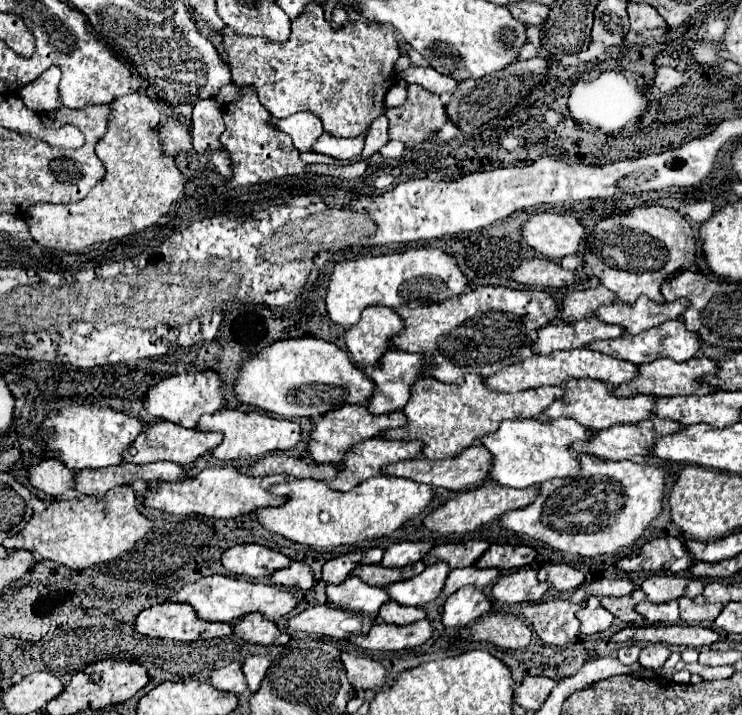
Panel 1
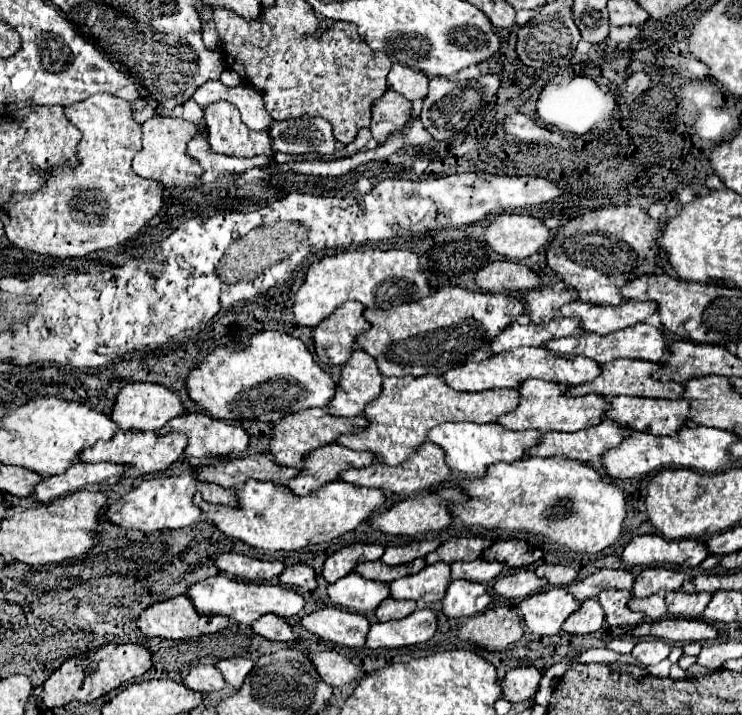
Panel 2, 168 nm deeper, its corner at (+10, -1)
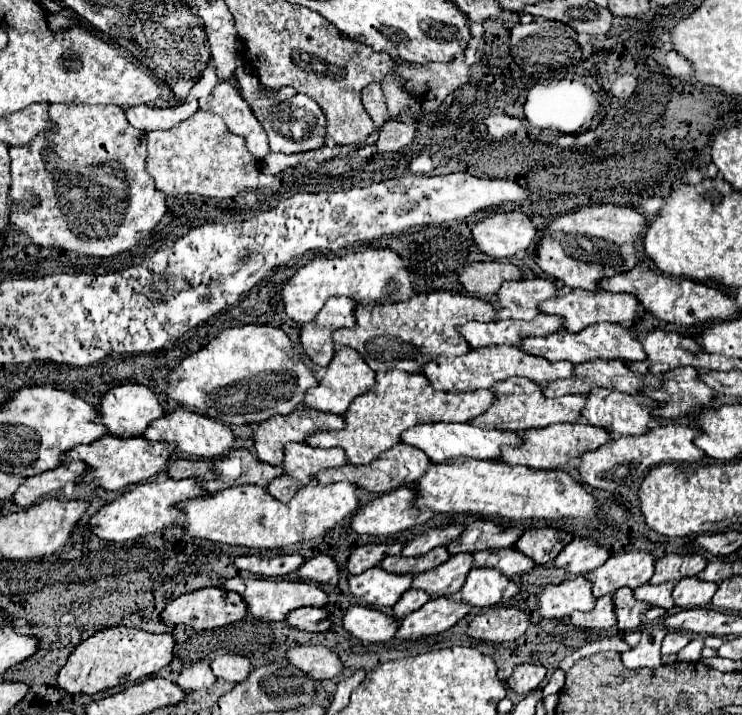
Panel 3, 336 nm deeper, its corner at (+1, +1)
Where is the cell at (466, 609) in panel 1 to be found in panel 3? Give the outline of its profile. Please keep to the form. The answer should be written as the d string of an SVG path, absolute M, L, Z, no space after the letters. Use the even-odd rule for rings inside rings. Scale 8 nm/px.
M474 567L460 589L460 599L470 607L492 607L512 599L518 591L518 583L504 577L498 569Z

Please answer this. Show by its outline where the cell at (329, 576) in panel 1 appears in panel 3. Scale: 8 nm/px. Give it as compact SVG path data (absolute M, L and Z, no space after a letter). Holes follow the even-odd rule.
M394 543L394 545L362 545L356 547L348 561L346 561L346 569L350 575L360 575L362 571L376 567L386 555L398 555L402 551L402 543Z

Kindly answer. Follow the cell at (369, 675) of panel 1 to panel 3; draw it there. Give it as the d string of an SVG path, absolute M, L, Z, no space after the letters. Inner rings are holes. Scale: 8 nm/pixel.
M298 645L288 651L290 663L308 673L316 681L334 679L344 675L344 663L340 657L322 645Z

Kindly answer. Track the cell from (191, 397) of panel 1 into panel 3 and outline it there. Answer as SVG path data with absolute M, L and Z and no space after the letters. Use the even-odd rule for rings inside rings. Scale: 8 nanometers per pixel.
M124 383L124 385L118 385L118 387L110 389L102 397L98 413L100 413L100 423L106 425L112 435L116 435L116 437L140 437L140 435L144 435L146 427L152 421L166 415L166 409L158 401L156 391L152 387L136 385L136 383Z

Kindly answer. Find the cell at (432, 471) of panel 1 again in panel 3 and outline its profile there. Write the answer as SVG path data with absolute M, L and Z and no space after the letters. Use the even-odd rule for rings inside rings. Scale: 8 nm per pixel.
M400 443L400 447L392 447L390 451L386 451L386 455L382 455L382 459L376 459L370 465L344 465L340 469L330 469L330 471L320 471L318 473L318 481L320 483L338 483L338 481L350 481L360 485L366 491L372 493L390 493L398 487L404 485L412 485L416 483L422 475L426 475L428 467L432 465L432 461L428 459L428 455L412 445Z

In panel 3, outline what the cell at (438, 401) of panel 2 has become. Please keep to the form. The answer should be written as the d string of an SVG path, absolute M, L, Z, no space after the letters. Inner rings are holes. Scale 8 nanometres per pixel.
M392 369L386 373L376 373L376 385L366 395L360 395L346 411L346 427L342 431L322 431L308 439L306 443L312 447L342 447L348 455L348 461L354 465L368 465L378 459L384 451L398 445L402 441L402 433L422 423L438 423L438 421L472 421L492 403L496 401L496 393L492 389L472 391L472 393L446 393L436 391L426 375L408 375L404 371Z

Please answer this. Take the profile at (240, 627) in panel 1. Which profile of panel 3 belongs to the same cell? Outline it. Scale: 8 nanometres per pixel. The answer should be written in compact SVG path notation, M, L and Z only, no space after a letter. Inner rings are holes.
M300 607L288 613L288 617L284 619L284 625L294 627L294 629L302 629L308 633L316 633L316 631L326 631L330 627L328 619L326 619L326 609L320 607Z

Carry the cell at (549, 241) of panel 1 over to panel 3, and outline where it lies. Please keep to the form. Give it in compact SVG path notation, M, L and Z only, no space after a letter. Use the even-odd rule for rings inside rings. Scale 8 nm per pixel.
M496 213L476 223L472 235L480 251L500 259L528 249L536 239L538 229L524 213Z

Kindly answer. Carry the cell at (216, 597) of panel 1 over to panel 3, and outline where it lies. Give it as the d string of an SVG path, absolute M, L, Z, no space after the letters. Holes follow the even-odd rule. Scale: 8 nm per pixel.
M232 577L226 579L222 589L226 591L234 591L238 593L246 607L248 613L254 615L256 619L264 619L264 621L284 621L284 617L298 609L298 607L324 607L326 605L326 593L314 585L314 583L292 583L292 581L272 581L272 579L252 579L252 577Z

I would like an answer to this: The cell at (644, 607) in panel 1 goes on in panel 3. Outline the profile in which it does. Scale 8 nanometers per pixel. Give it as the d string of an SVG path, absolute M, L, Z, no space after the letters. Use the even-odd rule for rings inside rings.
M646 583L646 585L638 587L634 591L634 595L638 601L650 603L650 605L656 605L662 609L672 609L674 607L672 589L674 589L674 583L662 583L662 585L648 585Z

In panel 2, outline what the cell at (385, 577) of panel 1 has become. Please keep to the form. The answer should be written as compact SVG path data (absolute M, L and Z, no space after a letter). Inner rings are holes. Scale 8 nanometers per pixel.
M417 559L405 565L395 565L395 567L387 567L381 561L367 561L367 563L359 563L355 567L355 571L367 579L375 579L375 581L383 581L383 583L391 583L395 579L407 577L407 575L415 575L417 571L421 571L425 567L425 559Z

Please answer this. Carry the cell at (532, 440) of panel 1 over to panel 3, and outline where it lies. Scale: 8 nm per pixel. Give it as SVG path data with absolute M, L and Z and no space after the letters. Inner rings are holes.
M426 423L426 425L418 425L410 431L406 431L406 435L402 435L402 441L426 451L426 455L436 463L444 463L450 459L476 459L476 461L498 459L502 453L502 447L520 447L522 445L520 433L482 429L482 427L476 427L472 423Z

